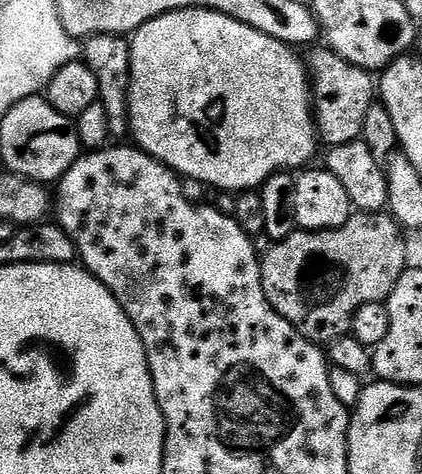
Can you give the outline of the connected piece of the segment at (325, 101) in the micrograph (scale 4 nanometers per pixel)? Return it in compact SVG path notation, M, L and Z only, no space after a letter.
M316 47L311 50L312 58L306 64L310 70L310 80L318 106L318 133L325 146L331 147L361 140L368 112L378 97L378 85L373 74L367 69L359 69L333 53L331 48Z

